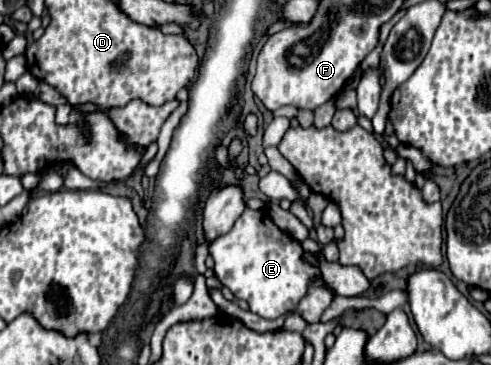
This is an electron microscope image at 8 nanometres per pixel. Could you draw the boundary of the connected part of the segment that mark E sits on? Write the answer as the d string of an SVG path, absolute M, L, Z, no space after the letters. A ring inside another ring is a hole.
M264 209L244 213L232 225L232 231L216 237L210 243L214 259L214 273L236 299L246 299L250 311L264 319L278 319L286 311L294 311L298 301L306 295L306 287L318 269L302 261L302 247L296 239L280 231Z

